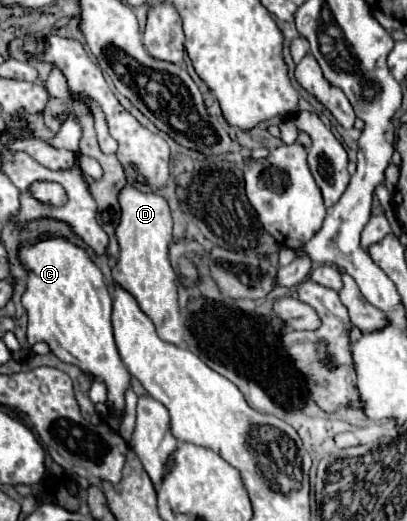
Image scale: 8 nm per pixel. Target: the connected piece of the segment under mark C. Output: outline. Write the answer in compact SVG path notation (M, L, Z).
M44 233L38 237L36 245L18 249L18 261L28 273L26 291L22 295L22 305L28 313L28 343L46 341L58 359L104 381L108 387L106 405L124 413L124 391L130 385L130 373L118 355L112 337L112 297L108 285L88 251L62 235Z

